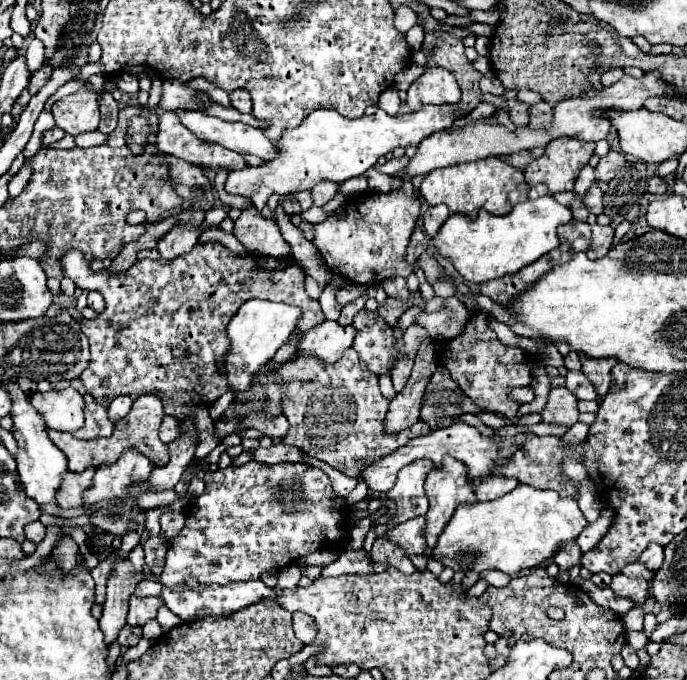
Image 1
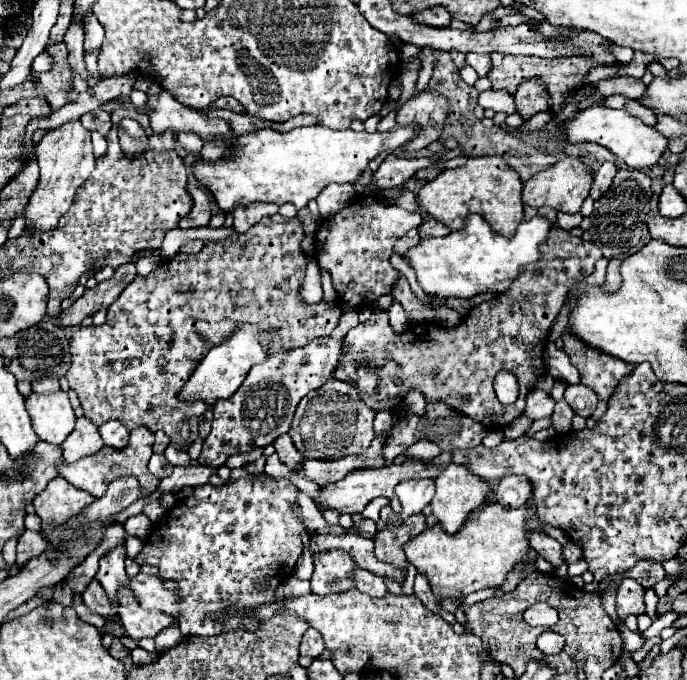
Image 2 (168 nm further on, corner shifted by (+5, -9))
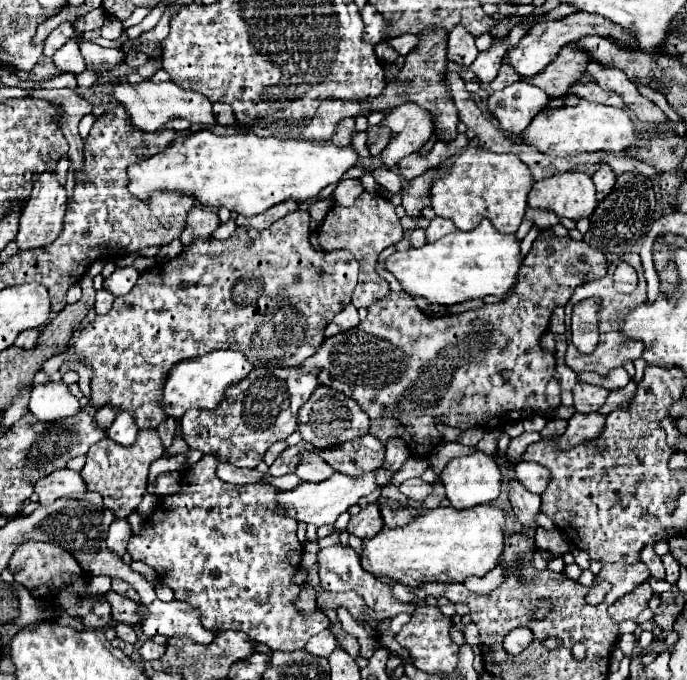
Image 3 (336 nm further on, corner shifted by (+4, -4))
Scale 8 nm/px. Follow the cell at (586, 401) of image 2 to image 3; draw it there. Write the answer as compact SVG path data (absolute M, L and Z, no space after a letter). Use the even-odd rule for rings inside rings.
M578 382L572 390L574 394L574 408L576 412L582 412L582 414L590 414L590 412L596 412L608 398L608 390L602 388L602 386L592 386L592 384L582 384Z

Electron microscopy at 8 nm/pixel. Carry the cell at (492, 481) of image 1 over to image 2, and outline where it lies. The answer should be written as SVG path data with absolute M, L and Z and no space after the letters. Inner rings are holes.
M507 475L495 487L495 501L503 507L523 507L533 495L533 485L525 475Z

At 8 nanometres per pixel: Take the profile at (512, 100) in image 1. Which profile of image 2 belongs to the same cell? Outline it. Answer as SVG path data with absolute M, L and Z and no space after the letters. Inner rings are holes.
M527 79L517 87L515 103L517 103L517 113L521 117L533 117L535 113L549 111L549 95L545 95L545 83L541 79Z

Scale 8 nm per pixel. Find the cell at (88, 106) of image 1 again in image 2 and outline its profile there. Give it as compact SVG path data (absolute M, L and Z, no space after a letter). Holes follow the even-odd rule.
M71 121L59 129L49 131L41 143L35 147L35 157L39 163L39 183L25 207L27 231L51 231L57 227L61 215L71 207L77 187L91 175L95 169L95 155L91 145L91 131L87 131L81 121Z

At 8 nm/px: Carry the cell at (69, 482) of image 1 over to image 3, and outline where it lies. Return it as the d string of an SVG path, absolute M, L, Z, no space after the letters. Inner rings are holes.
M68 468L52 472L36 482L36 494L40 496L42 506L48 506L62 496L72 496L78 492L86 492L86 482L78 472Z

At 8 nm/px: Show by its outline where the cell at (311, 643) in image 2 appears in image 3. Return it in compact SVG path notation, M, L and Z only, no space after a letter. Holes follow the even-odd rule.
M328 628L318 632L316 636L312 636L304 646L304 650L314 654L314 656L330 656L334 648L336 648L336 640L334 640L334 634Z

